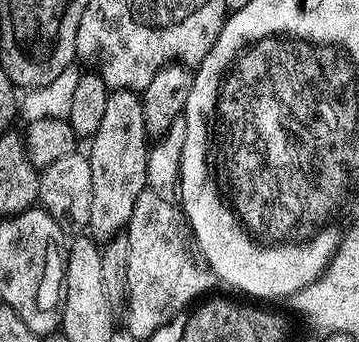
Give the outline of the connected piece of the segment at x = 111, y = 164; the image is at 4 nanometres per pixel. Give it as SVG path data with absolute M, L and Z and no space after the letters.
M111 91L100 130L89 141L92 166L92 218L89 235L99 242L109 242L129 225L140 193L147 191L146 157L148 133L144 122L142 97L136 92Z

